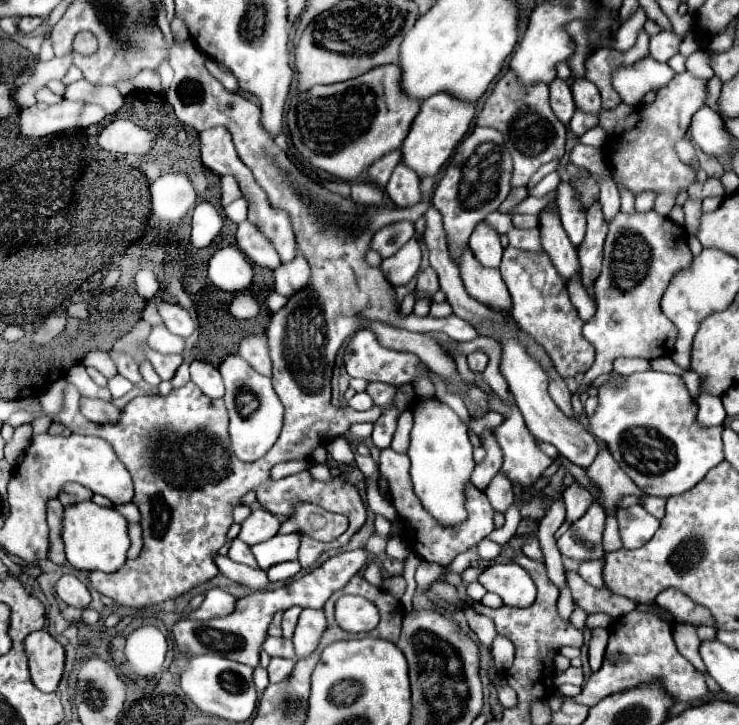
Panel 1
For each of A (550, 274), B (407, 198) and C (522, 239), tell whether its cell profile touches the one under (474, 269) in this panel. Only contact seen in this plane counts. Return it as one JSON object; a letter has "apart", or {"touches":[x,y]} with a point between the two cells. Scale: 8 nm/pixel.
{"A":{"touches":[507,290]},"B":"apart","C":"apart"}

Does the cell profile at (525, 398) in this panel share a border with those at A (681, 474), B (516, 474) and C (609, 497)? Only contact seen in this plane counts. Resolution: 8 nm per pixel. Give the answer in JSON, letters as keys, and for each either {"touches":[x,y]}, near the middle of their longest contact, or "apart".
{"A":{"touches":[591,432]},"B":{"touches":[525,423]},"C":{"touches":[593,460]}}

